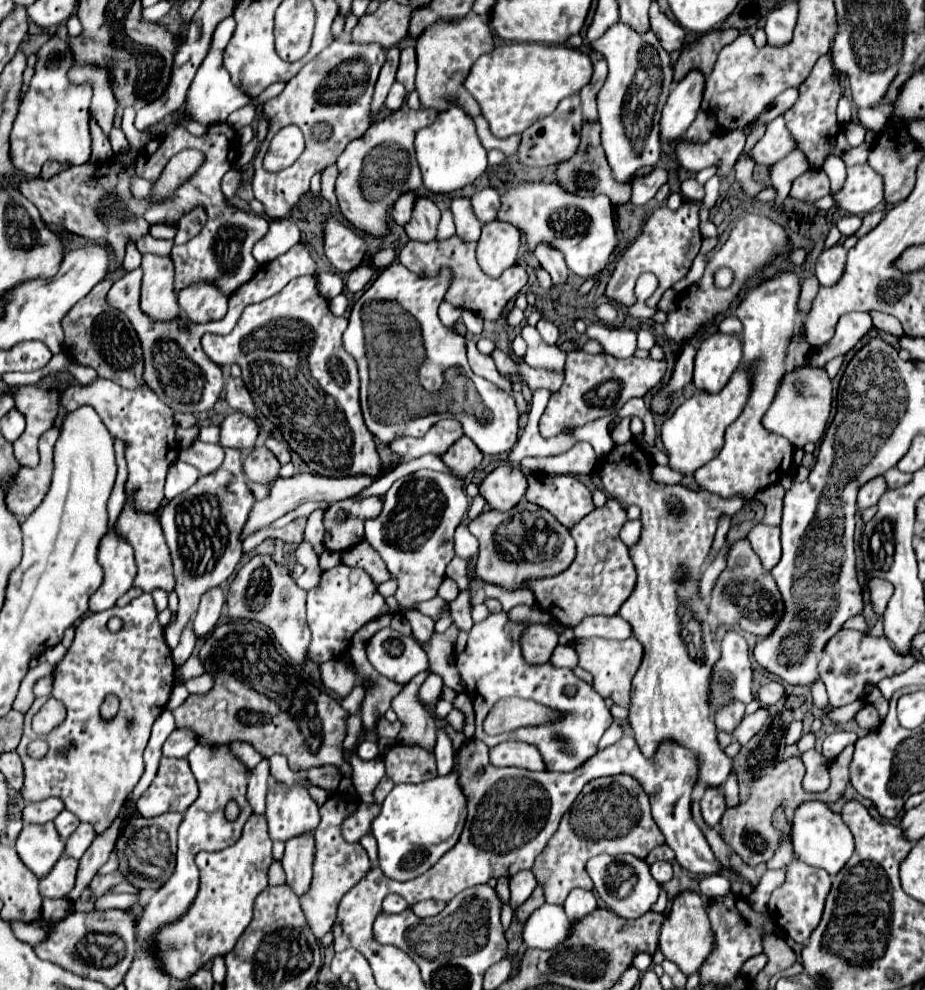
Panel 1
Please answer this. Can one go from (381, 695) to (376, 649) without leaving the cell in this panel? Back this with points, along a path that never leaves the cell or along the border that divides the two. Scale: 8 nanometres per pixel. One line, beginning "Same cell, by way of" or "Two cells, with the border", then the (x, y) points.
Two cells, with the border (390, 627), (379, 630), (368, 641), (366, 655), (373, 668), (382, 677), (403, 685)

